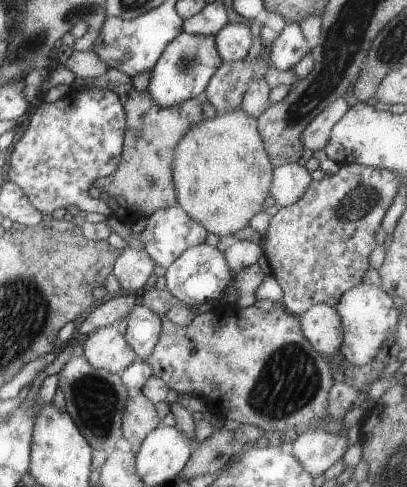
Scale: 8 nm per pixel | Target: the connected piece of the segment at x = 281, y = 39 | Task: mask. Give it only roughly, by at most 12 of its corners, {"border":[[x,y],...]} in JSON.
{"border":[[287,23],[273,39],[268,61],[291,69],[310,48],[299,24]]}

